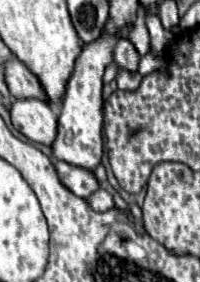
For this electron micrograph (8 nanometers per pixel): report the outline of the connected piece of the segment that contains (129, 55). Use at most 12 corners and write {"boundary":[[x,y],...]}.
{"boundary":[[128,39],[114,47],[114,59],[104,71],[104,83],[120,69],[138,71],[140,55]]}

